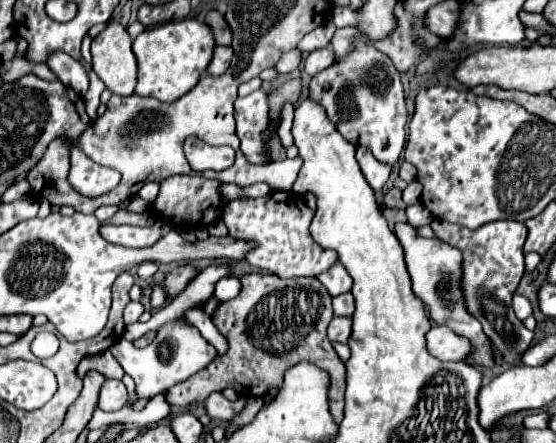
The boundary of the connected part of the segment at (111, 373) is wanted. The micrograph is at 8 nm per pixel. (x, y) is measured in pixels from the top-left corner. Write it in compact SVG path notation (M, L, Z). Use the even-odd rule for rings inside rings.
M110 351L92 355L92 357L84 357L84 359L80 361L78 373L84 375L88 369L96 369L96 371L102 373L106 379L122 379L122 377L124 377L124 369L120 369L120 363L112 357Z

